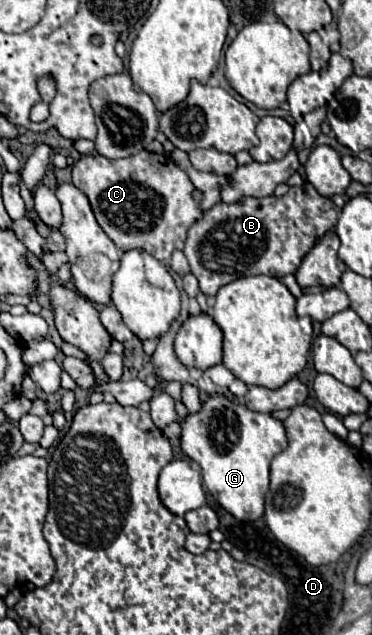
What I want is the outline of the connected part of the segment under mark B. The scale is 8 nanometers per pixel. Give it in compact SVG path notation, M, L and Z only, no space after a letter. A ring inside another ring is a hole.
M308 182L290 188L280 198L244 198L240 204L218 202L188 230L184 254L200 282L200 290L206 296L214 296L218 288L238 278L256 274L282 278L294 274L314 242L334 228L338 214L340 208L320 196Z

